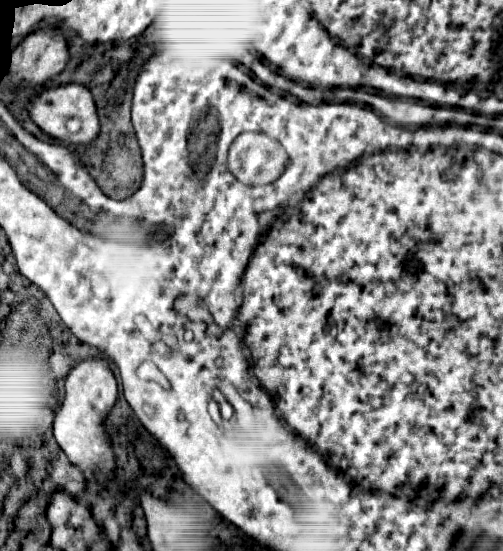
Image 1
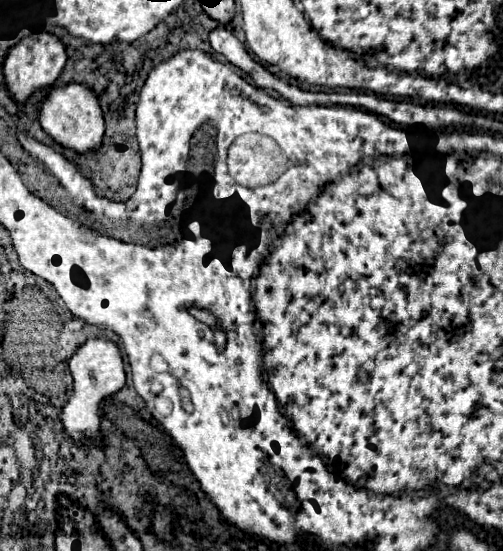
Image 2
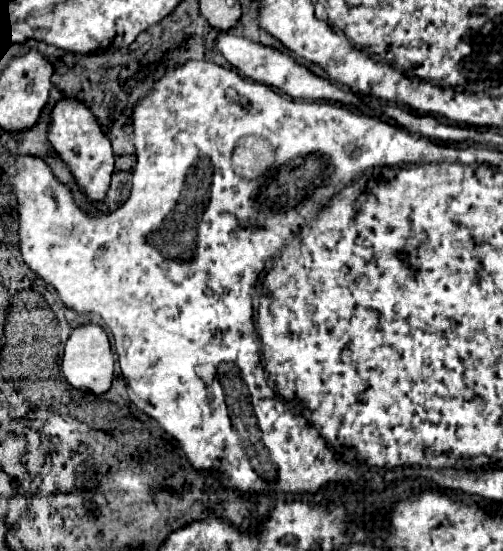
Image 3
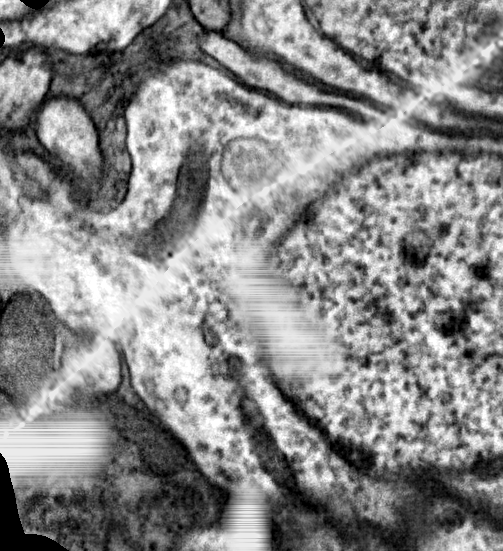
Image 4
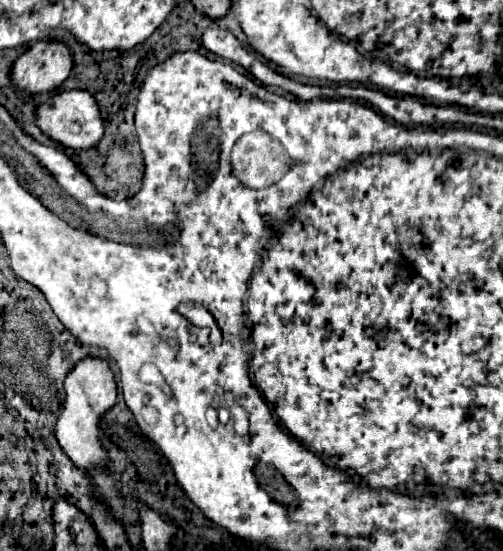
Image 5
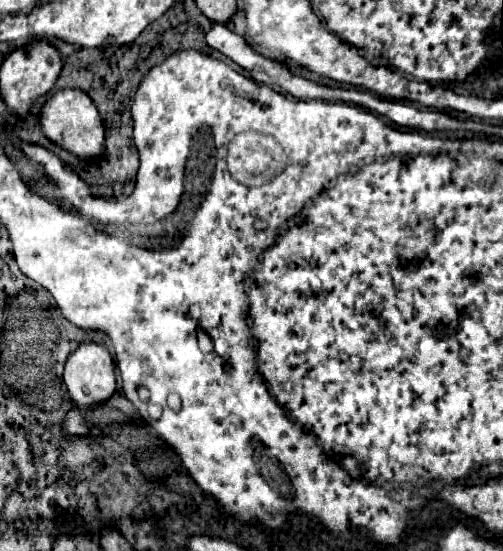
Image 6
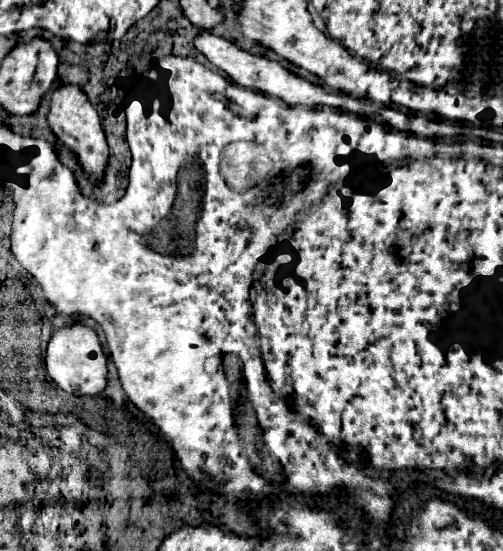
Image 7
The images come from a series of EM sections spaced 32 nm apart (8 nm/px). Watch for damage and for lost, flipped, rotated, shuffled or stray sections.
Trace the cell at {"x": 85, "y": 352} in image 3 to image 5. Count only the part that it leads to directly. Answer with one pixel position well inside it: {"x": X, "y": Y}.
{"x": 91, "y": 389}

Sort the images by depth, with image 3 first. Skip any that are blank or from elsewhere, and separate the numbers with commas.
3, 7, 4, 6, 2, 5, 1

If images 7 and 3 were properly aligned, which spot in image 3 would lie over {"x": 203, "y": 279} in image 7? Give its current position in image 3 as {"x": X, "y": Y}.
{"x": 200, "y": 279}

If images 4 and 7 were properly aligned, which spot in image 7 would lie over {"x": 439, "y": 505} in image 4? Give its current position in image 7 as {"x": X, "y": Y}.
{"x": 436, "y": 511}

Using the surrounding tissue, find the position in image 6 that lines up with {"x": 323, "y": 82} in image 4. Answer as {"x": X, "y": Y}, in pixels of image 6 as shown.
{"x": 330, "y": 77}

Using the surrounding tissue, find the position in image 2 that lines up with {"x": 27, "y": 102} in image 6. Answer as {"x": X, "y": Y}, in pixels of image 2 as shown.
{"x": 29, "y": 99}

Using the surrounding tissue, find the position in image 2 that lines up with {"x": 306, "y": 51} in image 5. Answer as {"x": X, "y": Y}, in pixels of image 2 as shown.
{"x": 301, "y": 61}

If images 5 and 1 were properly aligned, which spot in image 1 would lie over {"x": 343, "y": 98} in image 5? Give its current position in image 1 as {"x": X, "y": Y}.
{"x": 343, "y": 101}

